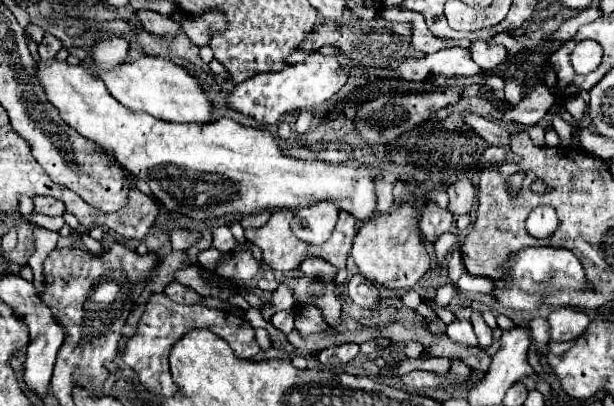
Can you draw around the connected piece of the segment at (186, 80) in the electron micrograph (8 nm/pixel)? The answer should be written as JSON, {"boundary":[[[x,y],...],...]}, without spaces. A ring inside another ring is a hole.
{"boundary":[[[145,56],[135,62],[125,62],[125,66],[121,66],[117,72],[105,72],[101,74],[101,78],[111,96],[129,110],[149,112],[159,120],[189,122],[199,126],[205,126],[211,120],[213,102],[209,100],[205,88],[183,66],[171,60]]]}

